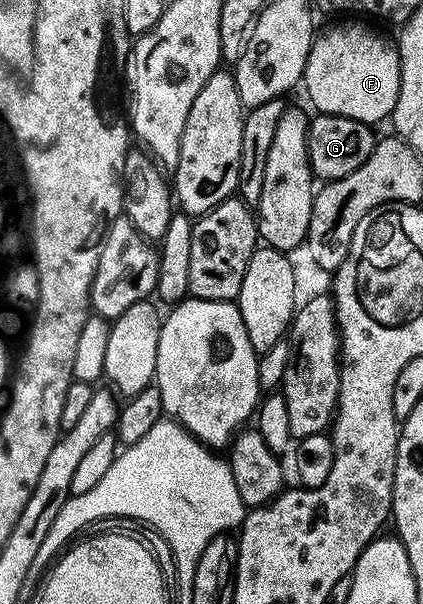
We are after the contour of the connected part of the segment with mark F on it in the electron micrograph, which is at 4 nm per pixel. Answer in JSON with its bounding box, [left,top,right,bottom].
[304,22,401,126]

